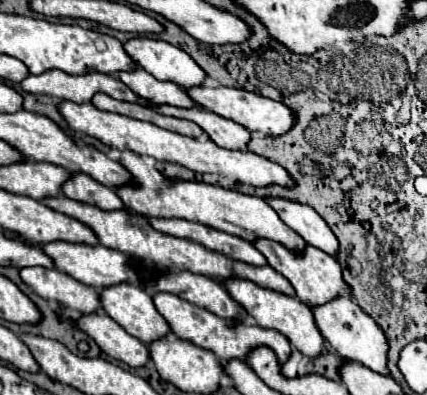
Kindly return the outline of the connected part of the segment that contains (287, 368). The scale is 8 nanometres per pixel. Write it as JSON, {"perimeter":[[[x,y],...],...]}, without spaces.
{"perimeter":[[[292,351],[292,357],[282,365],[282,373],[286,377],[296,377],[298,375],[298,361],[302,359],[300,351]]]}

